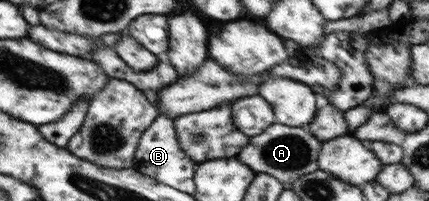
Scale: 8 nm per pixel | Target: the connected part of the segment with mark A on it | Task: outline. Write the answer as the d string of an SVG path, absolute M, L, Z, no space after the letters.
M272 124L266 132L249 138L244 150L237 154L238 161L246 164L254 173L263 173L284 183L293 183L302 176L314 173L318 169L318 155L322 141L310 134L304 127L292 128L282 124Z

